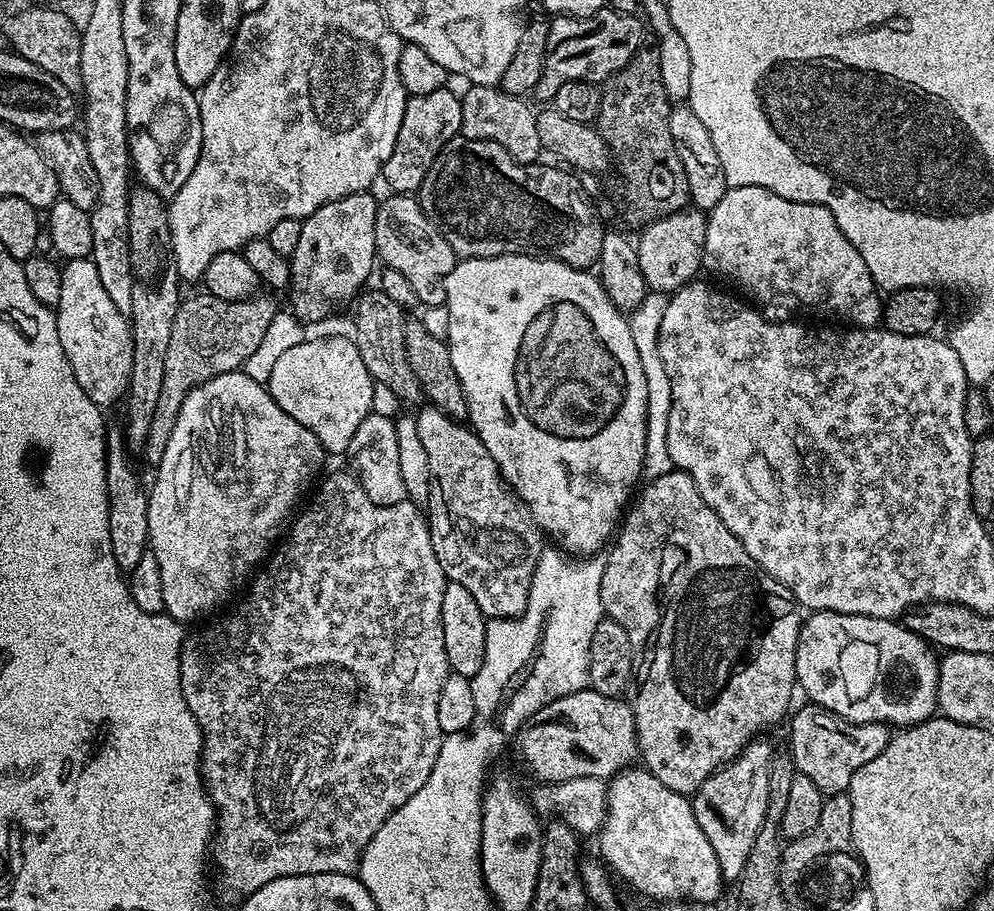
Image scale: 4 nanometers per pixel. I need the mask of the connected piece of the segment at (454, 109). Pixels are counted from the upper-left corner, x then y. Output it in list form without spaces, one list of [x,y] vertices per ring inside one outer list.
[[[447,87],[434,90],[434,94],[409,96],[406,110],[402,114],[402,126],[398,126],[398,138],[394,142],[394,150],[390,158],[386,158],[382,173],[383,183],[388,183],[393,193],[419,193],[422,182],[434,166],[434,158],[458,135],[462,126],[462,106],[457,93],[448,92]]]

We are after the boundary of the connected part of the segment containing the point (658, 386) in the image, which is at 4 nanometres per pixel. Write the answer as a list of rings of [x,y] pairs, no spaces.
[[[649,290],[646,298],[628,316],[630,335],[634,338],[634,346],[638,349],[638,358],[642,361],[642,374],[646,374],[646,390],[648,391],[648,425],[646,426],[646,446],[644,447],[643,475],[648,480],[658,478],[662,474],[673,471],[670,458],[670,446],[666,446],[666,426],[670,418],[670,374],[666,374],[666,366],[662,366],[662,354],[658,354],[658,326],[662,326],[662,314],[666,314],[668,296],[663,292]]]

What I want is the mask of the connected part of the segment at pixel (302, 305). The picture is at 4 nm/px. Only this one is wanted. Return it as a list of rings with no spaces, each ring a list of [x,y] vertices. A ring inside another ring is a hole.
[[[371,191],[350,194],[346,198],[338,198],[334,202],[326,202],[326,206],[318,206],[314,214],[304,217],[302,221],[302,235],[298,237],[298,246],[290,258],[292,266],[291,311],[301,321],[320,320],[332,312],[335,304],[343,300],[351,301],[365,287],[372,267],[378,264],[376,254],[376,239],[374,238],[374,222],[376,221],[377,197],[372,197]]]

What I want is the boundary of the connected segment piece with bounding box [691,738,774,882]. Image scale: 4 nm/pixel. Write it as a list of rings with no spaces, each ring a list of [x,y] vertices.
[[[764,738],[753,740],[729,764],[710,774],[710,778],[706,778],[706,782],[702,782],[700,789],[691,797],[694,818],[698,818],[698,826],[702,826],[702,834],[706,834],[706,842],[710,842],[714,850],[720,875],[725,881],[739,881],[750,846],[754,846],[754,838],[758,838],[758,830],[766,818],[773,755],[774,748]]]

